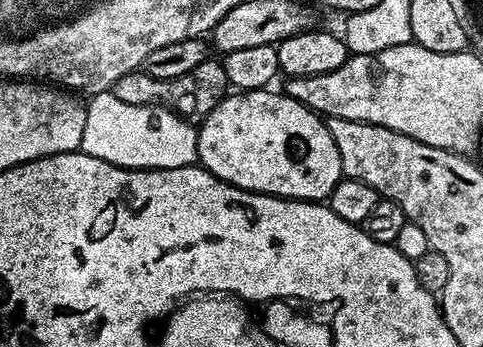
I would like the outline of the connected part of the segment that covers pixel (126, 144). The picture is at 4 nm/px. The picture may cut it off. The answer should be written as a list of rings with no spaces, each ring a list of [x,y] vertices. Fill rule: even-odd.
[[[104,91],[88,100],[85,112],[87,122],[83,125],[80,150],[86,151],[91,157],[99,157],[99,161],[139,171],[179,169],[194,166],[198,162],[197,127],[189,124],[192,122],[186,116],[177,115],[164,105],[127,105],[127,101],[119,101],[112,91]]]

